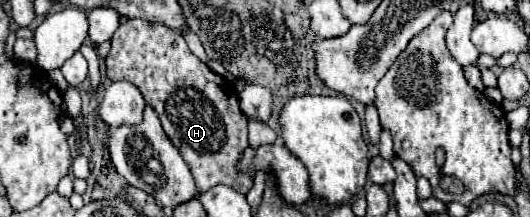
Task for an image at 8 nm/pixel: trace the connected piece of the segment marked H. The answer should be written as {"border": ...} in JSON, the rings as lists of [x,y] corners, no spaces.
{"border":[[[140,18],[124,20],[112,36],[112,48],[106,58],[106,76],[112,82],[132,82],[142,92],[144,100],[156,110],[164,132],[190,166],[198,192],[206,192],[216,184],[226,184],[242,194],[252,188],[252,178],[246,172],[236,170],[236,160],[248,146],[246,116],[238,106],[238,92],[230,80],[214,74],[202,60],[198,60],[180,34],[170,32],[164,24],[152,24]]]}

